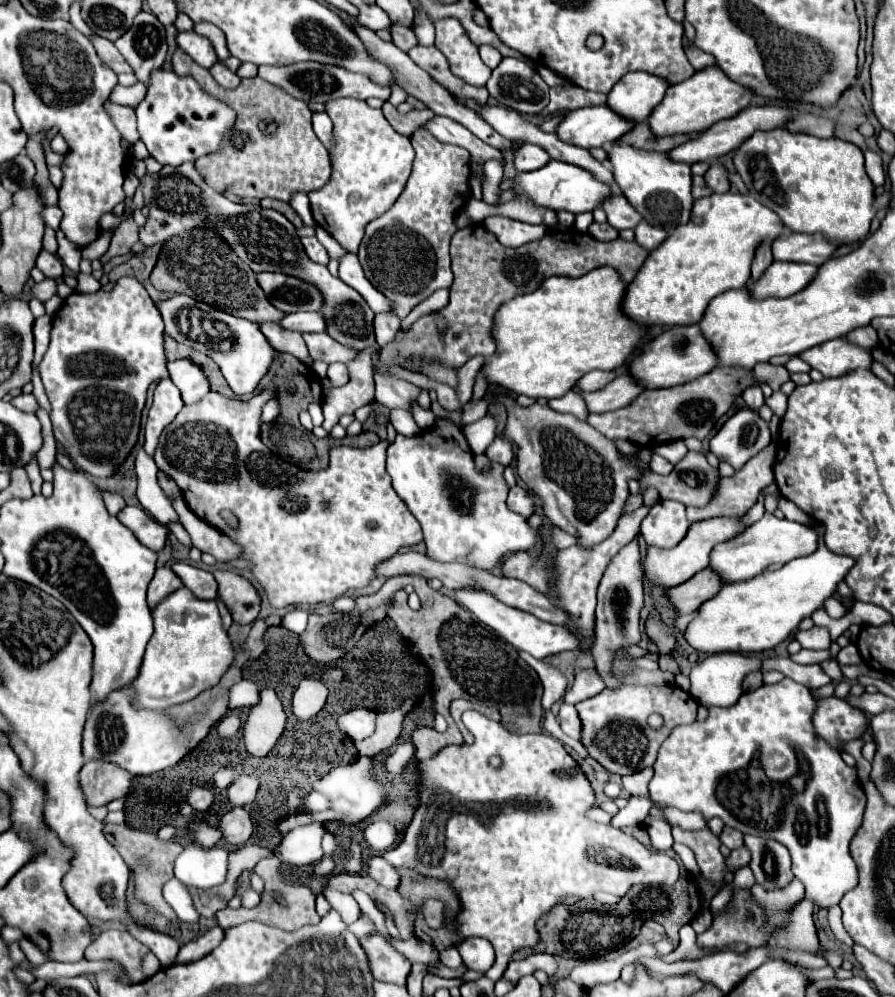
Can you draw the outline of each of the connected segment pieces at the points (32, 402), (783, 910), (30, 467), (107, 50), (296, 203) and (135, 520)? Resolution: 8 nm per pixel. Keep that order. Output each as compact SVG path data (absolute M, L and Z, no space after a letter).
M20 394L20 396L16 396L16 398L12 400L12 404L14 404L18 410L22 410L22 412L32 412L32 414L36 414L38 408L40 408L40 404L38 404L38 400L36 400L34 394Z
M798 878L792 880L792 884L776 890L764 890L760 884L752 886L752 896L758 900L758 904L764 906L766 914L772 918L772 924L782 922L788 914L788 908L796 904L800 898L804 898L804 886Z
M36 456L26 464L26 474L28 474L28 478L30 478L30 482L32 482L32 490L34 490L34 494L40 494L40 486L42 486L42 476L40 476L40 466L38 466L38 460L36 460Z
M94 36L94 38L92 38L92 44L94 44L98 56L100 56L116 74L134 72L132 66L124 60L124 56L118 52L118 48L116 48L110 40L104 40L104 38L100 38L100 36Z
M298 192L292 195L290 205L301 217L303 223L309 226L315 226L316 222L310 208L308 195L304 192Z
M126 506L120 514L118 514L118 520L128 526L136 538L148 546L150 550L158 552L164 548L166 544L166 538L168 538L168 528L158 524L154 518L150 518L142 508L136 508L136 506Z

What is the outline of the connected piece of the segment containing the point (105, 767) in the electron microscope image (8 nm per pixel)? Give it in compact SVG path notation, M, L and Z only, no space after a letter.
M90 760L80 770L80 784L88 806L104 806L110 800L132 792L132 774L122 766L106 760Z

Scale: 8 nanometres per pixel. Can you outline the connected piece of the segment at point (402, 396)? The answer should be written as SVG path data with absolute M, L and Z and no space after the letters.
M374 376L374 380L376 380L376 402L378 404L384 404L388 408L410 410L410 404L418 398L420 388L410 382L388 378L388 376Z

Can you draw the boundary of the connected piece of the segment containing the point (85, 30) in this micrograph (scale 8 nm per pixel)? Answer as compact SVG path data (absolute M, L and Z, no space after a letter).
M78 2L72 3L69 13L71 24L86 37L90 38L93 33L81 16L81 6Z

